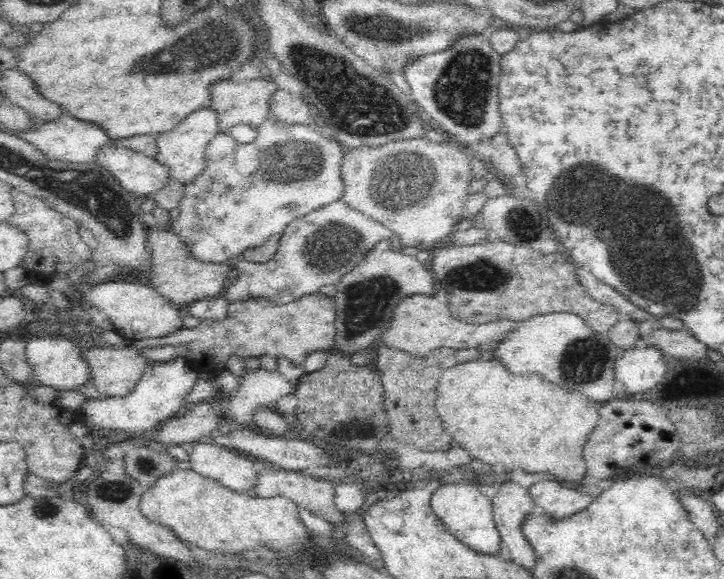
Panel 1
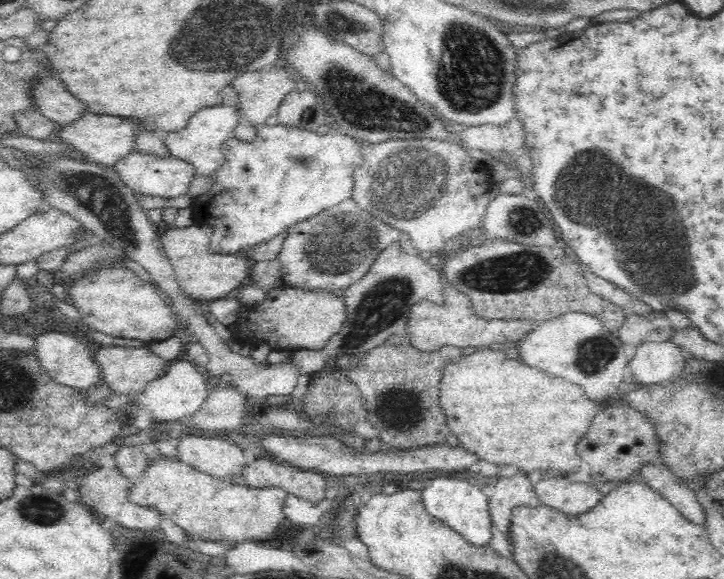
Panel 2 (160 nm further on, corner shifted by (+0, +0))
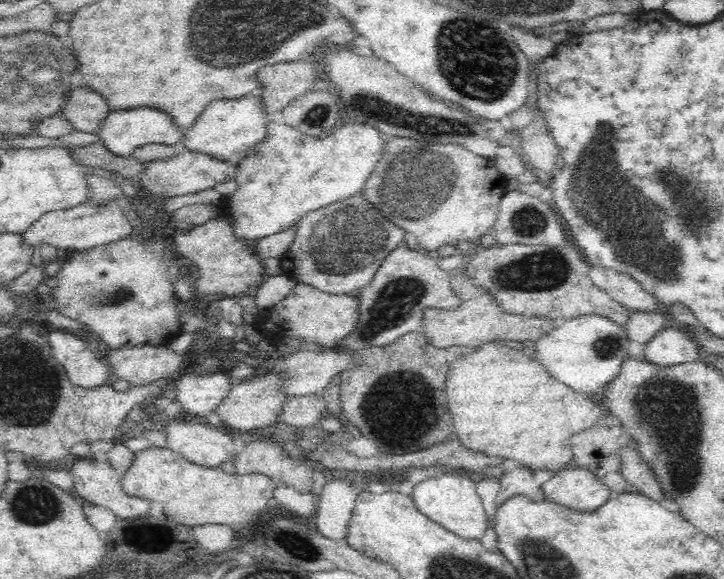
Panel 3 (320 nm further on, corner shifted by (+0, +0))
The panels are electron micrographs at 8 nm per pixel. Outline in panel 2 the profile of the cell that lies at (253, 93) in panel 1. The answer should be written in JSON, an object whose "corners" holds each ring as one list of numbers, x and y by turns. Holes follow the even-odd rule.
{"corners":[[283,63,274,66,273,69,268,70,268,72,264,72,263,70,242,72,237,78,234,78,234,80,232,80,232,86,234,86,235,96,237,97,235,104,238,105,240,122,256,126,274,121,275,114,278,112,282,100,284,100,290,92,297,90,294,75,293,70]]}

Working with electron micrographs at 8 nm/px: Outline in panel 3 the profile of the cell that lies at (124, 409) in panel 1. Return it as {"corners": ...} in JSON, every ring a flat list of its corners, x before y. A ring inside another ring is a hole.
{"corners":[[226,368,214,370,211,375,189,373,177,375,171,391,176,404,183,410,181,415,212,417,214,410,230,394,234,382]]}

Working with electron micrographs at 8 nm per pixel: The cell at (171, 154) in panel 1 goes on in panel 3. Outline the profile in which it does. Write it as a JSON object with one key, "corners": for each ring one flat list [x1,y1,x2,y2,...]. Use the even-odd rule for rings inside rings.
{"corners":[[250,94,237,99,213,100,206,105,192,128,184,130,182,150,206,153,216,159,230,163,240,163,248,152,258,146,268,136,266,111,262,107,260,94]]}

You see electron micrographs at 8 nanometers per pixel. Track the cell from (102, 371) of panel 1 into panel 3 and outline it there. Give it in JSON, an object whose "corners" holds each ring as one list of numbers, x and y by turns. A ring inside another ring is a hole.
{"corners":[[141,345,112,350,107,360,112,364,114,378,127,380,134,386,146,386,151,382,177,375,184,356,177,354,169,345]]}

